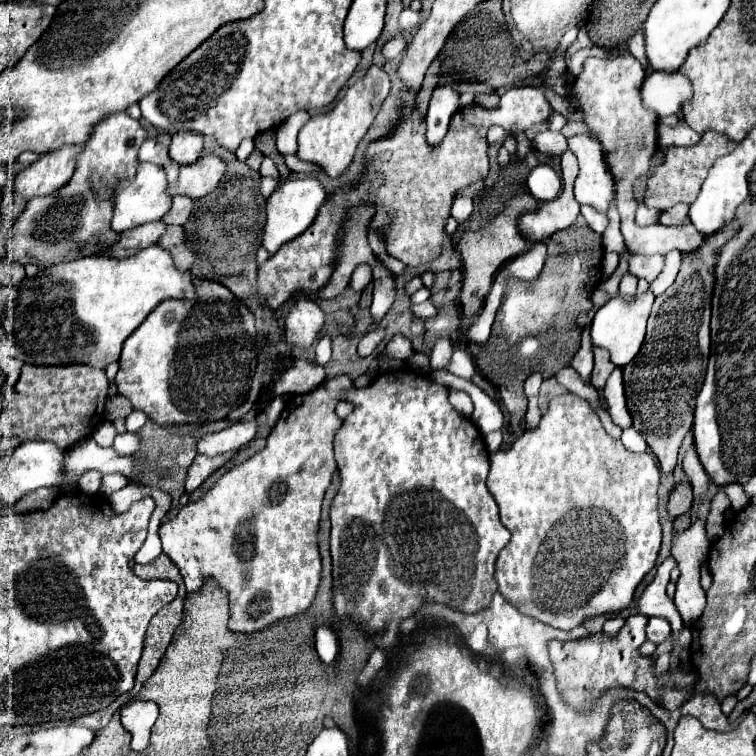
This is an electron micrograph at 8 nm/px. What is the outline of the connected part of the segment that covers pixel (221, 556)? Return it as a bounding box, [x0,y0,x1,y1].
[160,375,354,633]

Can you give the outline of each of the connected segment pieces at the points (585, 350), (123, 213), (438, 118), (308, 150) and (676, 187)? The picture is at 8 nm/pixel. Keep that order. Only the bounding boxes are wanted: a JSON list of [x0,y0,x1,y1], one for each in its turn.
[[570,327,594,383],[112,163,172,233],[426,85,460,145],[298,67,390,177],[644,131,736,211]]

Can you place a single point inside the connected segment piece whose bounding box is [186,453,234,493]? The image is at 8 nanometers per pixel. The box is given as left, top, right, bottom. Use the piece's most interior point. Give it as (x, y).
(202, 467)

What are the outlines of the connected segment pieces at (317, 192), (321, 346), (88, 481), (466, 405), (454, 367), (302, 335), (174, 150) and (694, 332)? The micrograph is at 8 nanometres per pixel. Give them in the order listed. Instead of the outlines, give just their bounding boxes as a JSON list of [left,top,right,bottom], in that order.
[[262,175,326,255],[316,335,332,365],[78,471,102,495],[448,389,474,417],[446,349,476,379],[284,297,326,349],[168,131,202,165],[622,223,736,473]]

